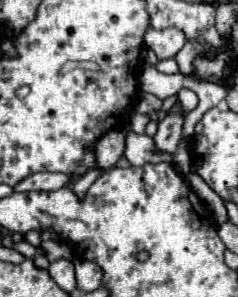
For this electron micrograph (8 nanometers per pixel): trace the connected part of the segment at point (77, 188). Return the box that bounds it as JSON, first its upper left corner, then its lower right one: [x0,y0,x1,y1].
[72,170,102,200]

